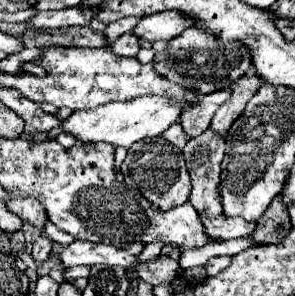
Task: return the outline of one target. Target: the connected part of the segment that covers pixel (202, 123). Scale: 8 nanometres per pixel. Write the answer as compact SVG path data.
M229 88L219 90L219 92L211 92L207 96L201 96L199 102L193 108L189 108L189 110L185 110L185 114L181 114L181 126L183 126L185 134L191 136L191 138L203 134L209 128L211 118L217 112L217 108L223 102L227 102L229 96L231 96Z

